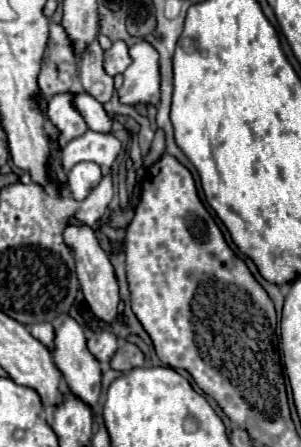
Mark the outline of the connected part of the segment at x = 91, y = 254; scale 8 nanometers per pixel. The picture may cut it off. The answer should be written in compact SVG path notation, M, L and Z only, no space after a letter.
M66 224L64 228L64 242L66 246L72 250L74 260L76 260L76 274L78 274L78 282L82 286L82 292L86 296L88 306L92 308L92 312L106 322L112 322L116 318L118 312L118 282L114 276L114 266L108 260L108 254L100 248L96 234L90 226L86 224Z

